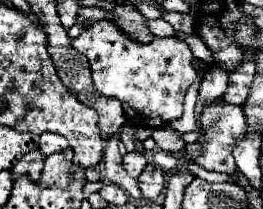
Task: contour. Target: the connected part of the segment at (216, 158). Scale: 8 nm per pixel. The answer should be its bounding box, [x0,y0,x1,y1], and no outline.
[187,100,245,174]

